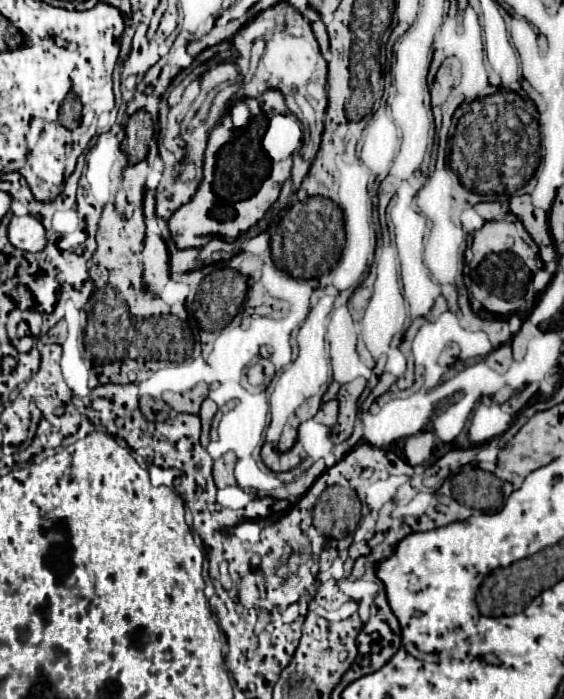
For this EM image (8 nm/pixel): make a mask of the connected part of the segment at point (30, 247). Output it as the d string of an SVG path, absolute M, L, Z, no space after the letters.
M13 217L9 225L9 241L23 251L43 251L47 245L47 233L41 221L35 217Z

